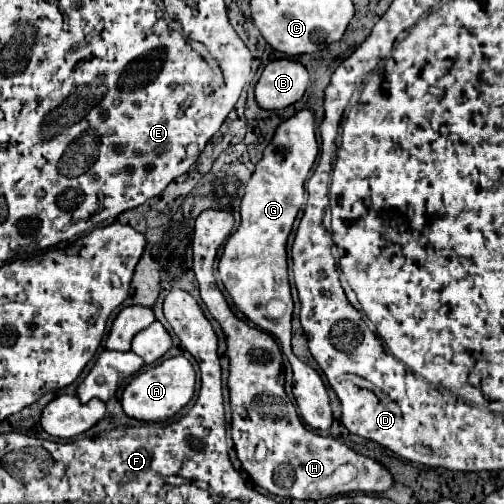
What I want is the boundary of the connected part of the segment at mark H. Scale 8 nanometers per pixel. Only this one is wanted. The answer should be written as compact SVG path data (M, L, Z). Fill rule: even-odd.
M205 210L205 212L201 212L199 214L199 218L197 218L197 222L195 222L195 234L193 234L193 272L195 272L195 276L197 276L197 282L199 282L199 294L201 294L201 300L205 302L205 306L207 306L207 310L211 312L211 316L219 322L219 326L221 326L221 330L225 332L225 336L227 336L227 358L229 358L229 378L227 378L227 386L229 386L229 402L231 402L231 416L233 416L233 422L231 422L231 438L233 438L233 442L235 442L235 450L237 450L237 458L239 458L239 462L241 462L241 466L243 466L243 470L251 476L251 480L259 486L259 488L263 488L263 490L267 490L269 494L275 494L275 496L285 496L285 498L299 498L299 500L321 500L321 498L331 498L331 496L339 496L339 494L349 494L349 492L365 492L365 494L379 494L379 492L385 492L385 490L389 490L391 486L393 486L393 476L389 474L389 470L385 468L385 466L381 466L379 462L375 462L375 460L371 460L371 458L367 458L367 456L361 456L361 454L357 454L357 452L353 452L351 448L347 448L345 444L341 444L339 440L335 440L335 438L331 438L331 436L321 436L321 434L317 434L317 432L313 432L313 430L309 430L309 428L305 428L303 426L303 422L299 420L299 416L297 416L297 412L295 412L295 406L293 406L293 402L289 400L289 396L285 394L285 386L283 386L283 380L285 380L285 372L283 372L283 354L281 354L281 350L279 350L279 344L275 342L275 338L271 336L271 334L267 334L267 332L261 332L259 328L251 328L251 326L247 326L243 320L239 320L233 312L231 312L231 308L229 308L229 304L227 304L227 300L225 300L225 296L221 294L221 290L217 288L217 284L215 284L215 276L213 276L213 262L215 262L215 256L217 256L217 250L219 250L219 246L227 240L227 236L231 234L231 228L233 228L233 216L229 214L229 212L225 212L225 210ZM345 464L351 464L351 466L355 466L355 474L353 474L353 478L347 478L347 480L339 480L339 476L337 476L337 470L341 468L341 466L345 466Z

